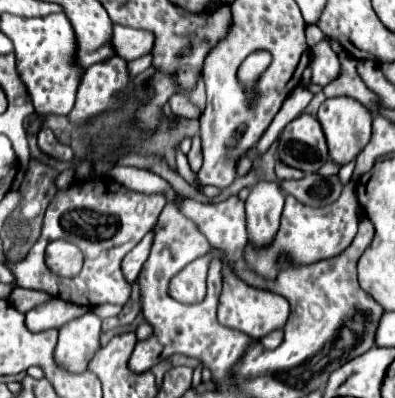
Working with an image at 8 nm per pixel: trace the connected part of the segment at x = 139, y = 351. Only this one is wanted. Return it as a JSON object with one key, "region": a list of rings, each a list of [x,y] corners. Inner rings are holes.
{"region":[[[168,202],[154,226],[154,242],[150,248],[150,256],[138,274],[140,308],[154,332],[150,338],[136,344],[130,358],[130,370],[144,372],[150,370],[160,360],[170,358],[172,354],[184,354],[184,356],[198,356],[198,360],[202,360],[204,366],[212,370],[214,380],[222,380],[230,374],[230,368],[238,362],[246,346],[254,342],[254,338],[248,338],[238,330],[230,330],[218,324],[216,320],[216,306],[222,292],[222,262],[218,258],[212,258],[208,266],[208,296],[204,298],[204,302],[192,306],[178,304],[166,294],[170,278],[192,260],[206,256],[210,250],[212,246],[206,240],[206,236],[200,232],[200,228],[180,212],[180,206],[176,202]]]}

